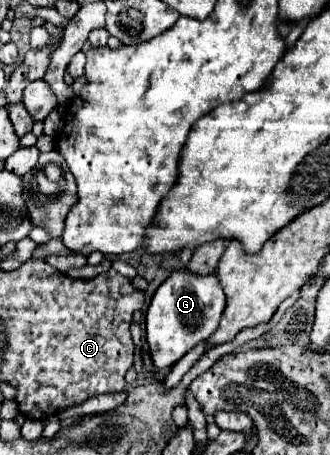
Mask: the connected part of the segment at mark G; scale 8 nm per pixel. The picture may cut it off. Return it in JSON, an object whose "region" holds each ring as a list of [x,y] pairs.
{"region":[[[178,269],[174,271],[154,293],[148,313],[146,313],[146,341],[150,345],[150,355],[156,365],[156,369],[166,369],[172,367],[182,355],[186,355],[198,341],[208,339],[216,329],[222,319],[222,311],[226,309],[226,295],[222,291],[222,285],[218,283],[218,275],[198,275],[188,269]]]}

